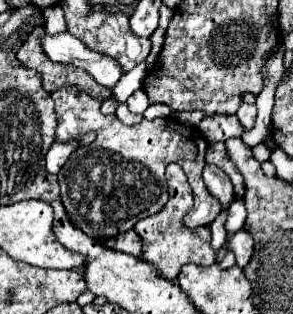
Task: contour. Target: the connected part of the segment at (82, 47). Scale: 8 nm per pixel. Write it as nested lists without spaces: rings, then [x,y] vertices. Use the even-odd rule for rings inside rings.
[[[71,33],[45,35],[41,39],[41,45],[51,61],[69,63],[87,71],[99,85],[107,89],[113,89],[117,81],[123,77],[123,71],[115,63],[115,59],[91,51],[83,41],[79,41]]]

